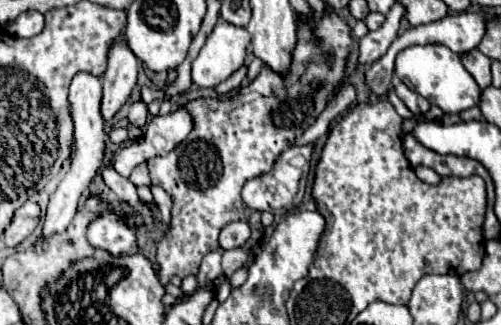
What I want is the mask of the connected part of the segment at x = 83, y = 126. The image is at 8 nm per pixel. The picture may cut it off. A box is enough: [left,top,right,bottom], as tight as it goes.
[44,73,108,237]

